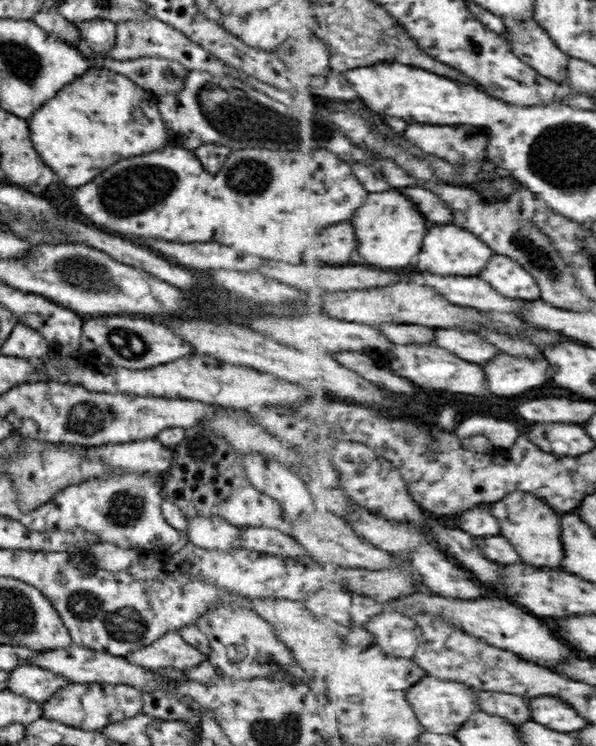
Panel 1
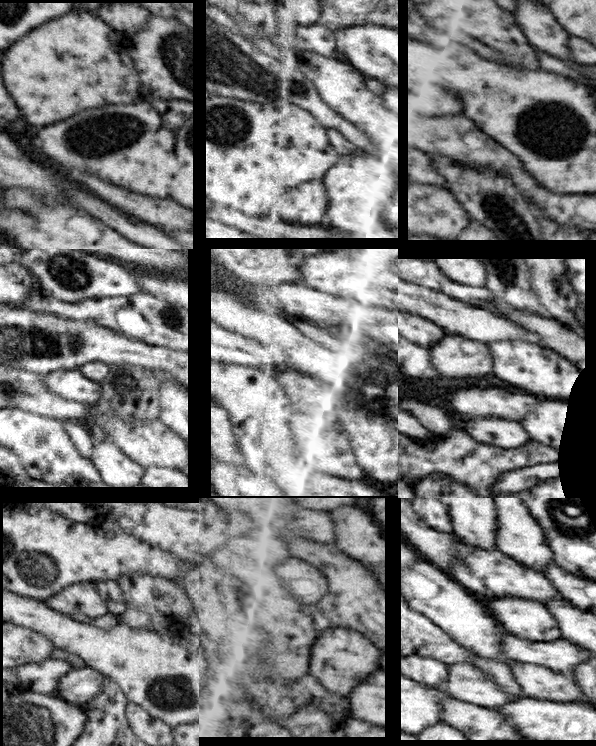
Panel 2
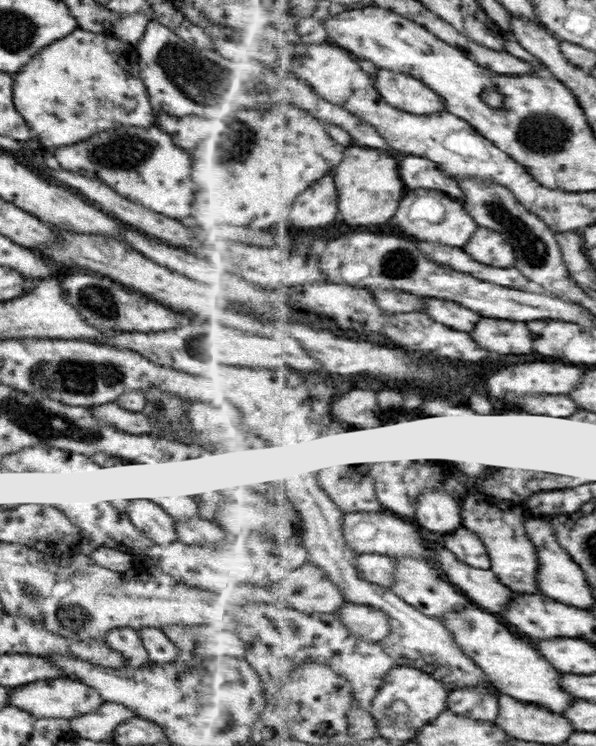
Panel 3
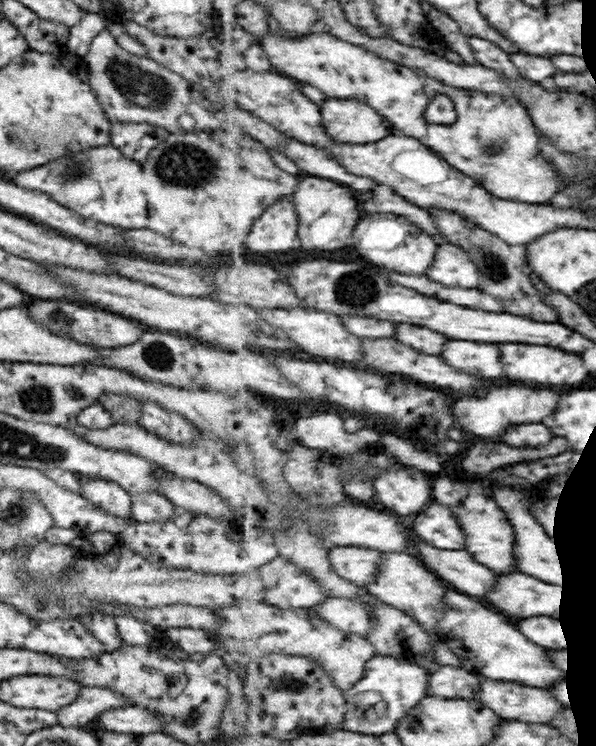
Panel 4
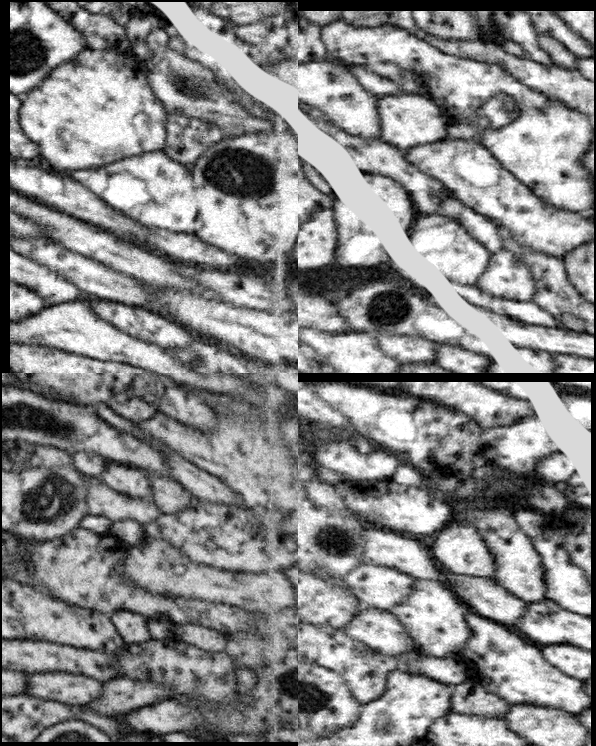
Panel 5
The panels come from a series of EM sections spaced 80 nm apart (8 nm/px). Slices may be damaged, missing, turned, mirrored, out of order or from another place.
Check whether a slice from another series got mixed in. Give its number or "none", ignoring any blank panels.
none

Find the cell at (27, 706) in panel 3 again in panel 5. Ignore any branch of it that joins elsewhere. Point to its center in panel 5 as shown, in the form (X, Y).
(70, 688)

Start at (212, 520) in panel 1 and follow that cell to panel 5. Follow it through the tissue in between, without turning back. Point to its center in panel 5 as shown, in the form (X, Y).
(128, 481)

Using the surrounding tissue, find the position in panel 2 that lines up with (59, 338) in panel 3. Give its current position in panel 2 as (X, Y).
(28, 305)

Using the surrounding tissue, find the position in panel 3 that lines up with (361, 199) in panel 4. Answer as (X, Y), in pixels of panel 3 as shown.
(408, 171)

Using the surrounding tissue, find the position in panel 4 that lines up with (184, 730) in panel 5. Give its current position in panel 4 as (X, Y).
(168, 731)

